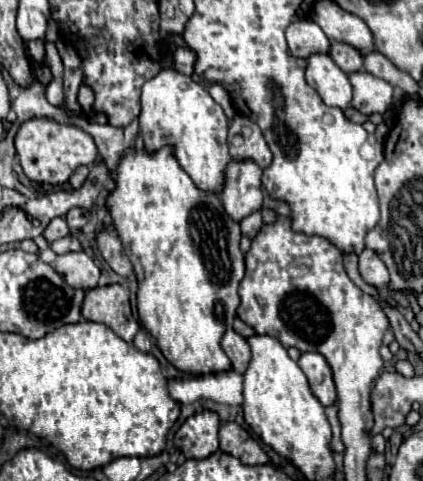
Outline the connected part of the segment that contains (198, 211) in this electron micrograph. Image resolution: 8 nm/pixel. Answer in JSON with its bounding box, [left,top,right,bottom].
[107,147,245,377]

